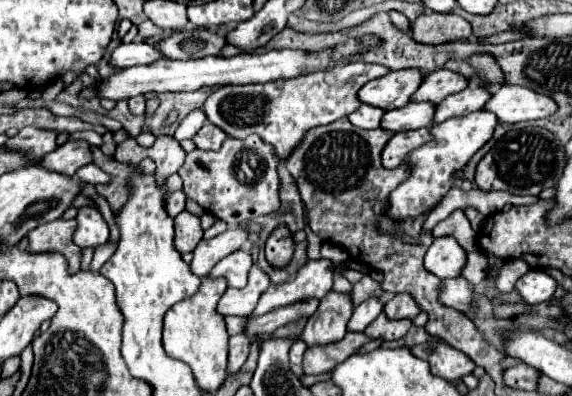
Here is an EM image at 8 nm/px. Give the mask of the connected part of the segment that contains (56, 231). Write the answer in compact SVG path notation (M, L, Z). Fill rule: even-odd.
M54 220L40 224L34 228L28 238L30 238L30 250L32 252L48 252L56 250L62 252L70 264L70 274L76 274L80 270L80 260L82 260L82 250L72 242L72 234L76 232L76 220Z

